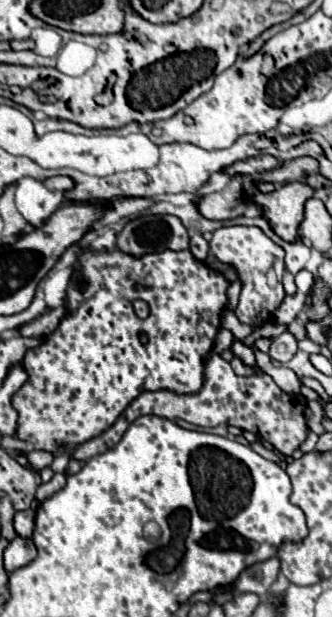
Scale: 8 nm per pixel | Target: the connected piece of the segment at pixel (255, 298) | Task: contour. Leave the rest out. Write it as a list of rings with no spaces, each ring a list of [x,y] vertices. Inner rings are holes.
[[[224,226],[224,228],[218,228],[214,234],[212,234],[212,240],[210,240],[210,250],[214,252],[214,256],[232,266],[242,282],[242,292],[240,292],[240,298],[238,298],[238,306],[234,310],[236,318],[242,322],[242,324],[248,324],[252,328],[260,328],[268,322],[272,322],[272,316],[274,316],[274,310],[278,310],[278,306],[282,304],[284,300],[284,288],[282,288],[282,274],[284,274],[284,250],[280,246],[276,246],[268,236],[262,234],[262,230],[258,230],[256,226]],[[268,270],[274,270],[276,272],[276,278],[278,278],[278,286],[276,288],[270,288],[268,282],[266,282],[266,274]]]

